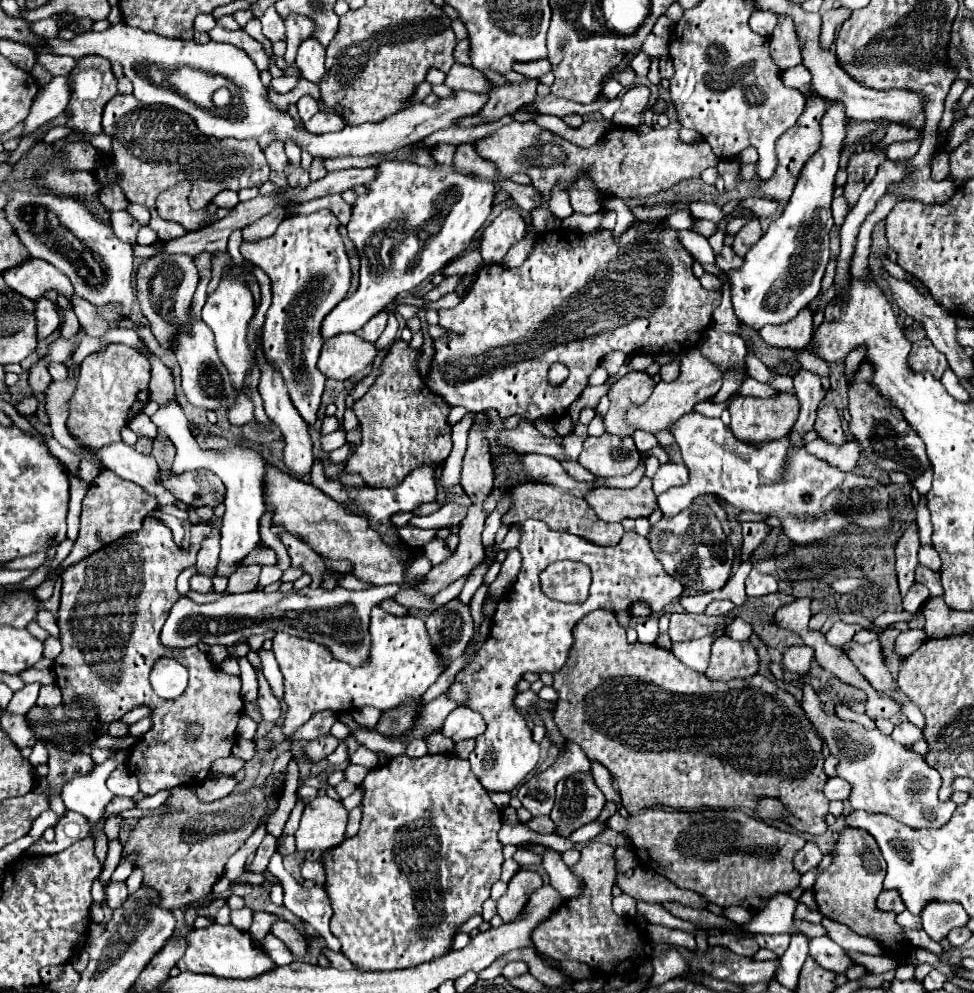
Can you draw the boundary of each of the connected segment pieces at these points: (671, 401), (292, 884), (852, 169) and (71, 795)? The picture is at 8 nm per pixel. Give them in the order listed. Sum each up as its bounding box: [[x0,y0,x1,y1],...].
[[624,350,722,434],[268,850,340,950],[844,146,888,208],[62,750,128,840]]

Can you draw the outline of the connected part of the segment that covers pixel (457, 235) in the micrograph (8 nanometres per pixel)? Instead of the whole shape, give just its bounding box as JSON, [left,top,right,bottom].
[324,144,494,338]

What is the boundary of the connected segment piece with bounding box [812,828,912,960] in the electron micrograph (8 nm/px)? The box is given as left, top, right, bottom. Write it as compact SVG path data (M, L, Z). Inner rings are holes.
M846 828L840 832L840 838L832 850L834 862L822 872L814 884L814 898L818 912L840 924L850 924L856 934L880 942L886 952L898 960L906 958L906 952L912 944L904 938L904 928L896 922L896 912L884 912L876 906L876 898L882 892L882 878L886 876L886 862L874 842L874 838L856 828Z

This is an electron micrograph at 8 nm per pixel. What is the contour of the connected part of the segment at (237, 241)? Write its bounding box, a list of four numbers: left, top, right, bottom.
[228,230,244,266]

